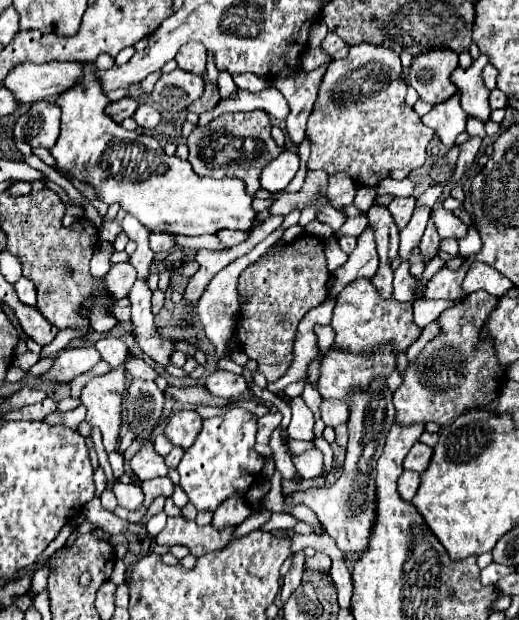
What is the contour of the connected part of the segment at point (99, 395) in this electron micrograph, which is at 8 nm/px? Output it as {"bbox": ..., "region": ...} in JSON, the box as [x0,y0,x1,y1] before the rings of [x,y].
{"bbox":[82,362,128,453],"region":[[[125,362],[106,373],[92,377],[82,389],[82,405],[88,409],[86,421],[92,427],[98,427],[104,437],[106,453],[116,451],[118,433],[122,423],[122,397],[128,385]]]}

